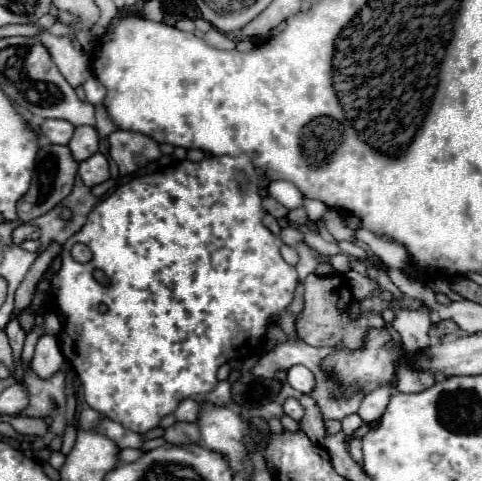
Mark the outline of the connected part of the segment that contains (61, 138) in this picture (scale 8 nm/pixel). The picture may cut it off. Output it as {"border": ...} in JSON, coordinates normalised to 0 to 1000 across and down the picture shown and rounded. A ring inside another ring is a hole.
{"border":[[[89,249],[81,258],[81,274],[106,295],[106,299],[143,299],[147,279],[156,274],[156,262],[139,249]]]}

